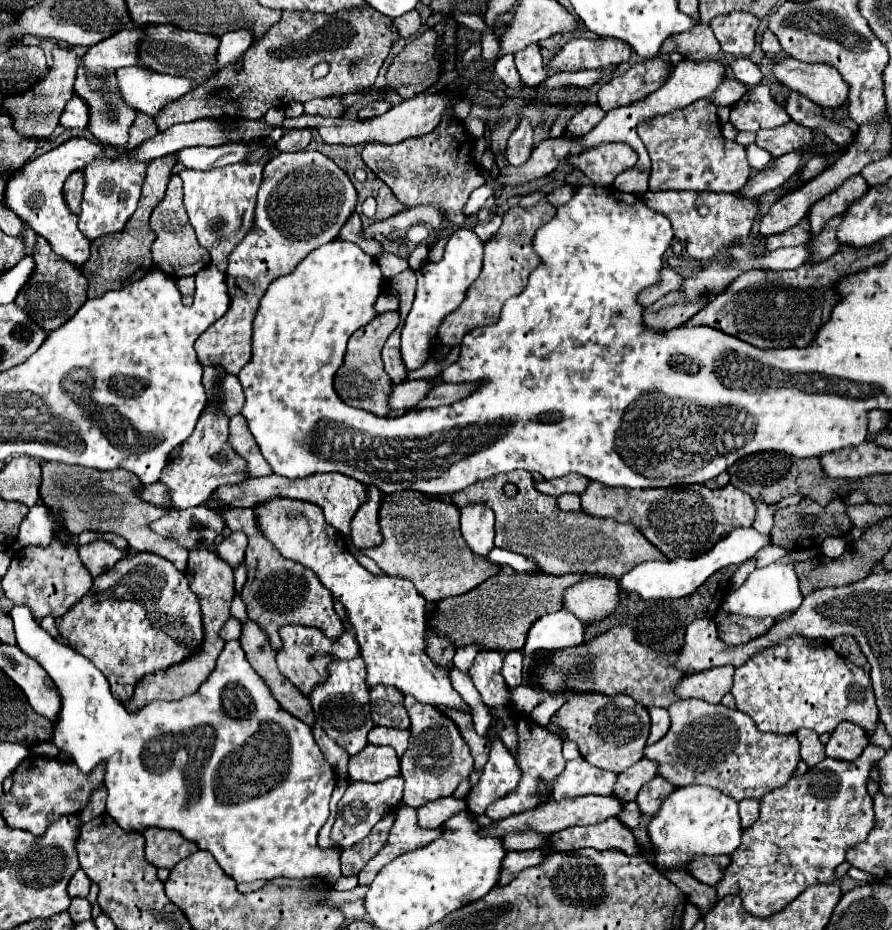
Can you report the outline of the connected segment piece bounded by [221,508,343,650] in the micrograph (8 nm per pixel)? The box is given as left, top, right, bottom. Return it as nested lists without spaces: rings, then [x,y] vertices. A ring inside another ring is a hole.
[[[227,508],[221,516],[225,524],[235,532],[241,530],[249,538],[249,546],[245,552],[245,566],[247,566],[247,582],[241,590],[241,598],[247,608],[247,616],[255,620],[269,636],[271,646],[275,650],[281,648],[279,640],[279,628],[285,624],[301,624],[301,626],[315,626],[321,628],[329,638],[337,638],[343,632],[343,622],[333,610],[333,596],[323,588],[319,578],[315,576],[313,570],[295,564],[293,560],[287,560],[279,554],[279,550],[265,540],[265,536],[257,530],[255,520],[253,520],[253,510],[249,508]],[[299,580],[301,584],[295,584]]]

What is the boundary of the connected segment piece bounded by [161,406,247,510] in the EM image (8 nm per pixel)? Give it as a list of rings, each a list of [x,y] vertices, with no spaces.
[[[213,406],[203,410],[195,432],[181,444],[177,454],[163,468],[161,482],[169,486],[173,508],[191,508],[207,500],[215,488],[223,484],[239,484],[247,480],[247,462],[231,448],[229,440],[229,418],[223,412],[217,412]]]

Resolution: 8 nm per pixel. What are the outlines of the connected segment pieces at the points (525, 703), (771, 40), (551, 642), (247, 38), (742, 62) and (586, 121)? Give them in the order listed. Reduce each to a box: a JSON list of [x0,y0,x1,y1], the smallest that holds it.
[[509,684,548,713],[761,30,783,56],[523,610,585,650],[219,30,253,68],[729,58,761,86],[567,106,603,134]]

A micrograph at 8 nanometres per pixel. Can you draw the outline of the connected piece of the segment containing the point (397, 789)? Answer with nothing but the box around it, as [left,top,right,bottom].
[331,776,403,848]

